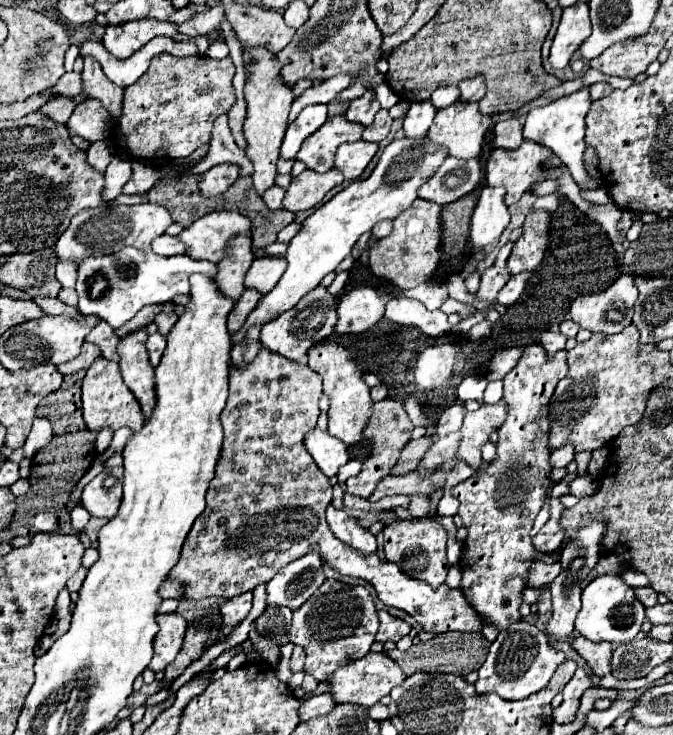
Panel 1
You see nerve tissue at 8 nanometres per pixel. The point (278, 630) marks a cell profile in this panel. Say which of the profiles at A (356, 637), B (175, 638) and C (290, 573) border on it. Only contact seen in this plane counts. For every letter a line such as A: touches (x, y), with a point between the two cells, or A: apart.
A: touches (289, 626)
B: apart
C: touches (281, 605)

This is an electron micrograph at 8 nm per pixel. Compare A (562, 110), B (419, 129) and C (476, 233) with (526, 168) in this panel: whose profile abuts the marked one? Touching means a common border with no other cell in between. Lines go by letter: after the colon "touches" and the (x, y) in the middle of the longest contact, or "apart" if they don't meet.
A: touches (540, 144)
B: apart
C: touches (504, 192)

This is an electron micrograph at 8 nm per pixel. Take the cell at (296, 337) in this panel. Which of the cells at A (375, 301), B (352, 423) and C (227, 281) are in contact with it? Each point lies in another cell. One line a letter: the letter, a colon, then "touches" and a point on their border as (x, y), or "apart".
A: touches (337, 314)
B: touches (317, 343)
C: apart

